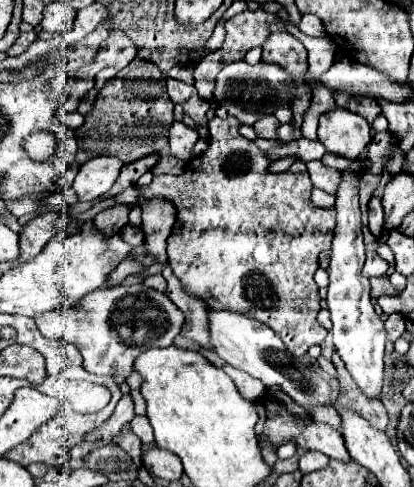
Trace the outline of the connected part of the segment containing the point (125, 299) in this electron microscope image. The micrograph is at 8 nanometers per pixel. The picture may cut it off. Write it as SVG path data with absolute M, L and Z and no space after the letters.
M144 284L98 288L86 294L76 306L68 310L52 310L34 318L38 330L46 338L64 340L76 344L82 358L84 370L100 376L124 376L132 374L134 360L154 348L170 346L174 336L180 334L184 324L184 314L178 306L164 294Z

